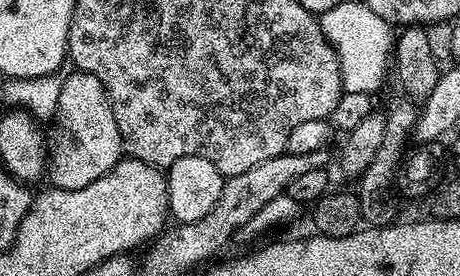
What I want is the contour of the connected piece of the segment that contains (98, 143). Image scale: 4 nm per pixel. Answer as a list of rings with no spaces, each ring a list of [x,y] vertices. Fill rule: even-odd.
[[[74,70],[71,73],[70,77],[67,75],[62,81],[56,117],[58,129],[54,132],[54,140],[52,136],[52,147],[48,152],[48,172],[49,176],[51,175],[49,183],[53,187],[80,190],[84,186],[96,182],[96,178],[108,174],[108,170],[112,170],[112,166],[116,166],[118,161],[123,159],[124,149],[120,130],[116,126],[116,118],[112,114],[110,97],[106,95],[106,87],[102,85],[100,78],[96,78],[90,72]]]

